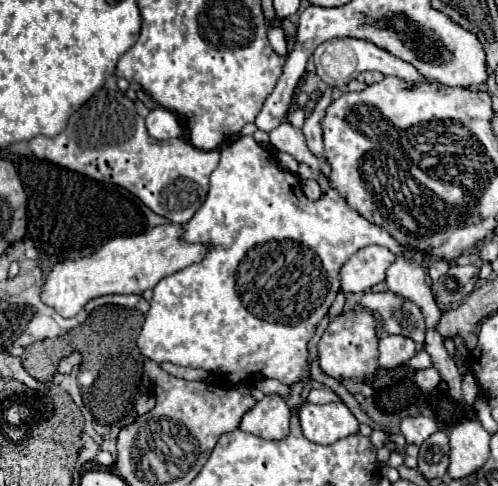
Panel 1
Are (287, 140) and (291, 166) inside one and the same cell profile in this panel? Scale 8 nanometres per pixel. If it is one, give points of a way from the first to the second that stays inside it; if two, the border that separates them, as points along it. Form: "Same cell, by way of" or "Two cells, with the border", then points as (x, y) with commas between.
Two cells, with the border (274, 152), (287, 152), (288, 154), (294, 156), (294, 158), (296, 158), (296, 160), (299, 163)

